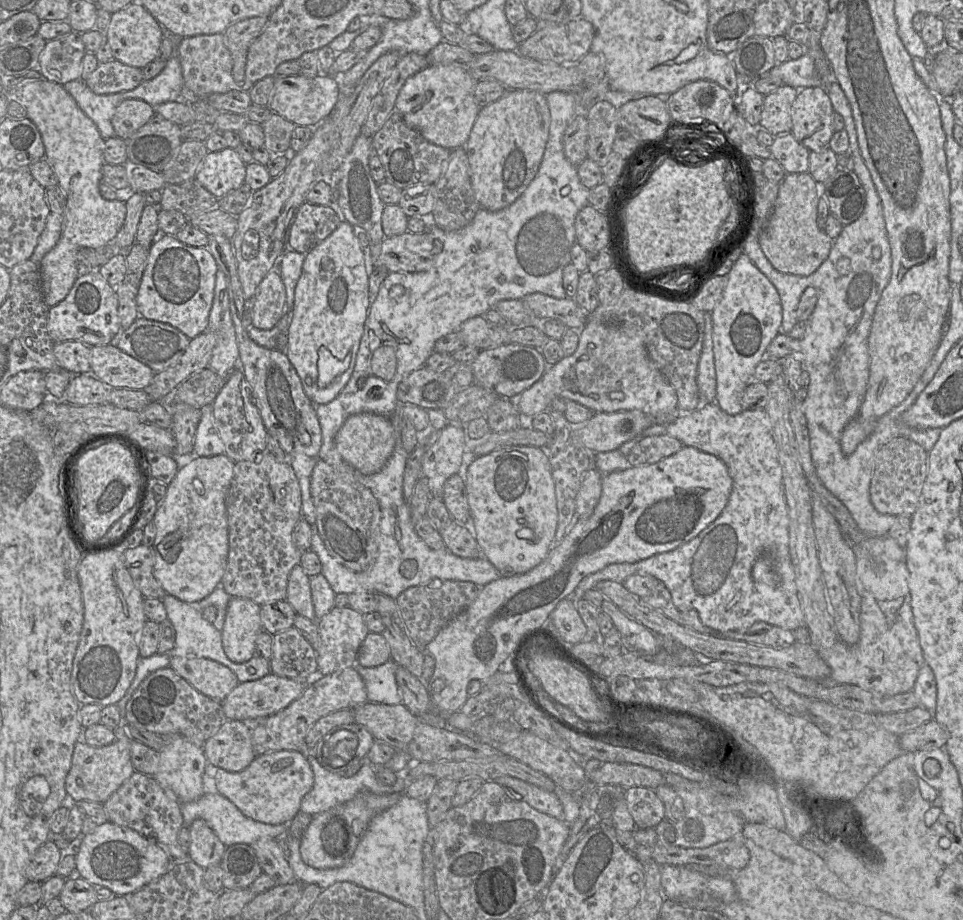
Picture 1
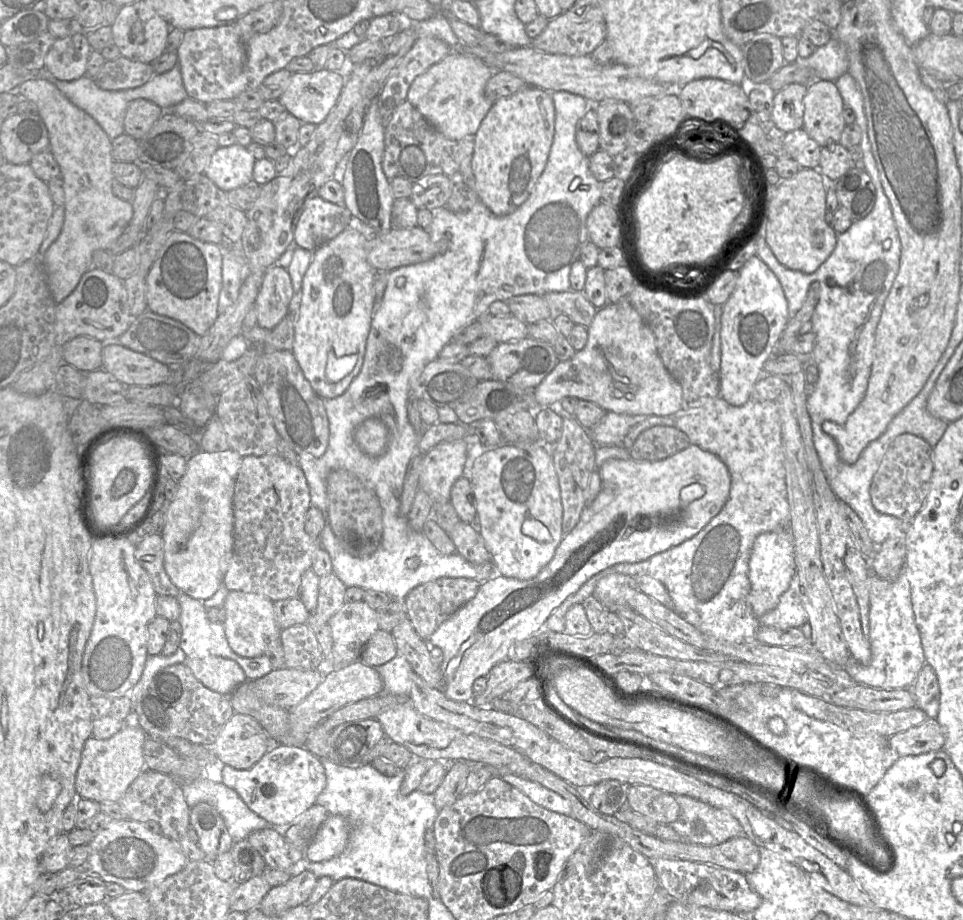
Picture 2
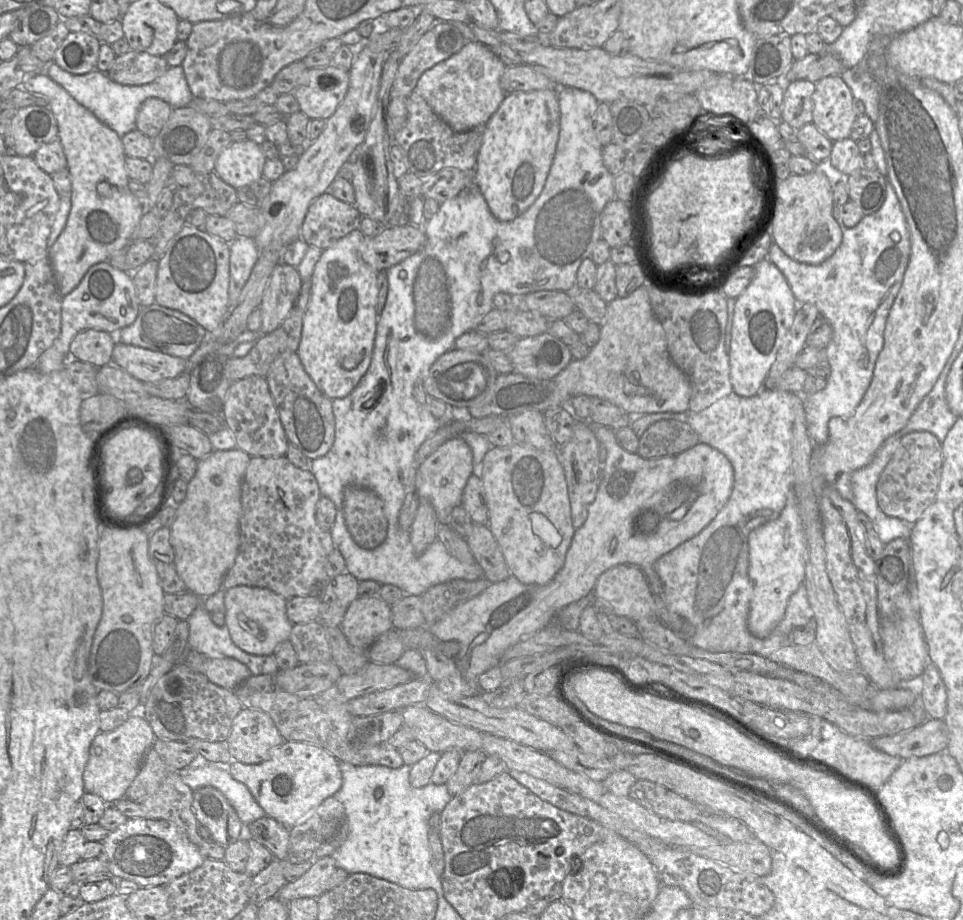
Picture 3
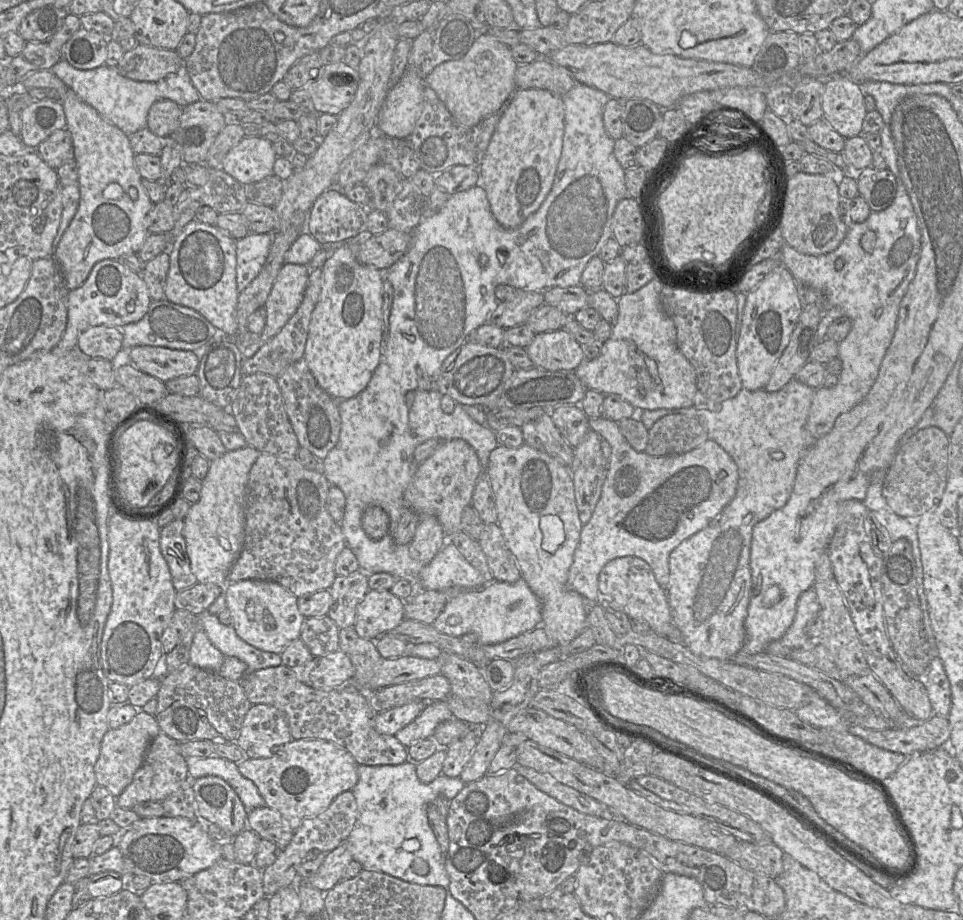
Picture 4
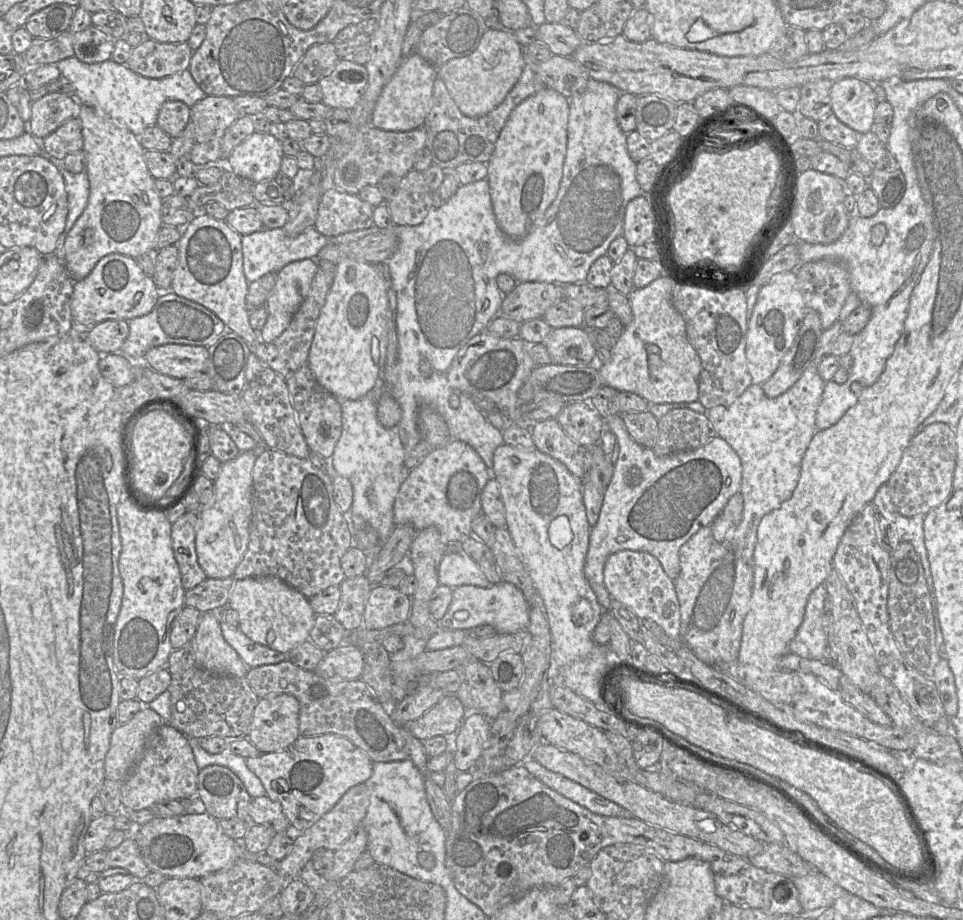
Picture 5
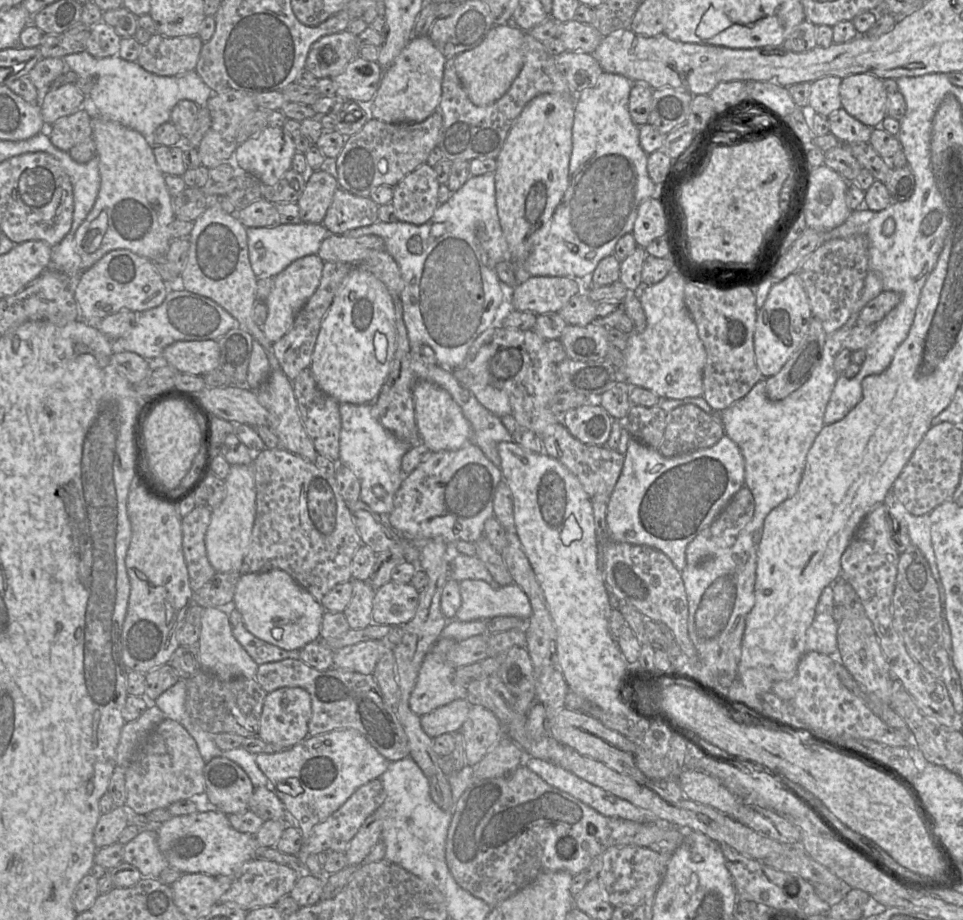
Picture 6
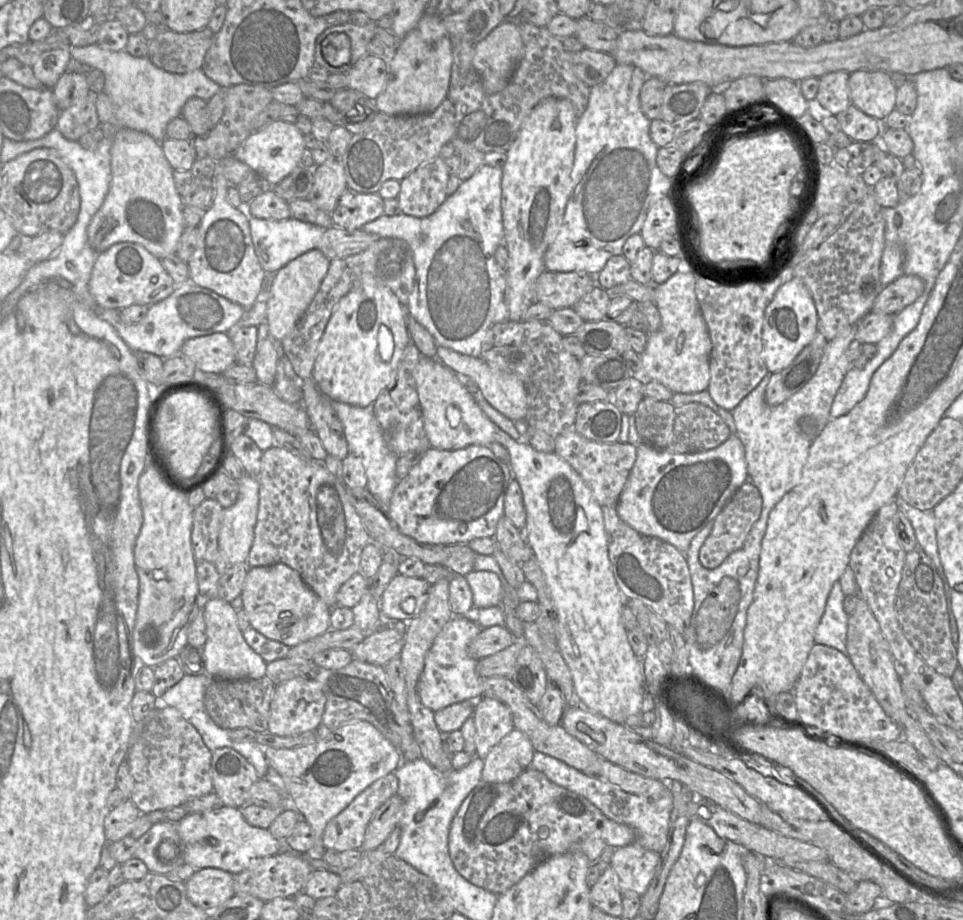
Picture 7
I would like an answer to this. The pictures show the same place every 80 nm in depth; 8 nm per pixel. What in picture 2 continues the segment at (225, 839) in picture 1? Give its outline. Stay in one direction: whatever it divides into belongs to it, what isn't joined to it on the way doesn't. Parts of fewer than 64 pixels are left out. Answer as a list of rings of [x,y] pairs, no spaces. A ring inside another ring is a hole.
[[[197,778],[182,783],[182,789],[190,808],[200,802],[207,802],[218,810],[234,842],[247,839],[252,832],[266,828],[275,828],[285,837],[285,831],[290,826],[290,823],[273,826],[250,810],[241,797],[222,782]]]

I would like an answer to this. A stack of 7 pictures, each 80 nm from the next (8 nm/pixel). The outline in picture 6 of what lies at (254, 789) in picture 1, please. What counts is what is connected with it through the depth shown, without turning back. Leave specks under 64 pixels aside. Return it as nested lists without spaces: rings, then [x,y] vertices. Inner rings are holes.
[[[354,729],[309,736],[291,748],[257,754],[255,761],[268,778],[266,787],[277,795],[286,811],[297,820],[303,842],[309,838],[315,825],[337,811],[359,787],[379,779],[390,763]]]

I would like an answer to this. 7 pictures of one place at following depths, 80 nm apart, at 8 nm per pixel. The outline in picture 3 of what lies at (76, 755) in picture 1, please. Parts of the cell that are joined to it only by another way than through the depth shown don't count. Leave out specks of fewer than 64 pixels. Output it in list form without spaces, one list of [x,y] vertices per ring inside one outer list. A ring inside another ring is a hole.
[[[130,716],[112,732],[99,732],[91,742],[89,759],[83,771],[85,792],[92,793],[113,804],[122,799],[139,773],[148,750],[156,736],[145,718]]]

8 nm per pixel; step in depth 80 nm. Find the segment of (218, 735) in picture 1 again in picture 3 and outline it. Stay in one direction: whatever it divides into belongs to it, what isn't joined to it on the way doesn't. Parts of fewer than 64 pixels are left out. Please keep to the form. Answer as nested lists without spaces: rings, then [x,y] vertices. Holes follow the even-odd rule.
[[[243,709],[232,721],[226,744],[234,761],[259,764],[285,742],[271,717],[257,709]]]

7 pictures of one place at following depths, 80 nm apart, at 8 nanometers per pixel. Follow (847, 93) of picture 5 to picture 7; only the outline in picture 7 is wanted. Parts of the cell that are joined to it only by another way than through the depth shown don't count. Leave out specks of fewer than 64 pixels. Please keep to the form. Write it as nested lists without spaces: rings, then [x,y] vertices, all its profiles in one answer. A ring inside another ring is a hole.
[[[858,70],[849,75],[848,87],[852,106],[881,123],[895,110],[897,87],[887,72]]]

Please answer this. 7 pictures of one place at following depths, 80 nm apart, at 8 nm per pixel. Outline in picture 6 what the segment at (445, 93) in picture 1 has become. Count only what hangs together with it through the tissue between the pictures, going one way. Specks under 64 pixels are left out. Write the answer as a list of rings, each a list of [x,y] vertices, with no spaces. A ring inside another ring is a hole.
[[[493,26],[477,47],[454,57],[453,66],[473,104],[487,106],[508,91],[523,66],[524,36],[517,26]]]

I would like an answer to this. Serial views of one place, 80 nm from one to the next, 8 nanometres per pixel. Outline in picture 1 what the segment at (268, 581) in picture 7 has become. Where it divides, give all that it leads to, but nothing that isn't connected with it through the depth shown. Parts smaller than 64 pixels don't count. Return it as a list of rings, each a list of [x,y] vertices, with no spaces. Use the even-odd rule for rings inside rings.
[[[230,598],[221,639],[224,653],[231,661],[243,663],[255,655],[255,640],[263,631],[259,612],[260,605],[252,600]]]

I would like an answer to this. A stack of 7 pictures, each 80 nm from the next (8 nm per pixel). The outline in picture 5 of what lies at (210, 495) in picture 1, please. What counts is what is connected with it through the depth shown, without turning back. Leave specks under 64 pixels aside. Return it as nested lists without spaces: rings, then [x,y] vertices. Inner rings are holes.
[[[258,446],[252,451],[240,452],[234,459],[221,463],[219,474],[213,480],[212,504],[197,511],[195,550],[206,578],[231,577],[247,549],[252,514],[252,469],[260,449]]]

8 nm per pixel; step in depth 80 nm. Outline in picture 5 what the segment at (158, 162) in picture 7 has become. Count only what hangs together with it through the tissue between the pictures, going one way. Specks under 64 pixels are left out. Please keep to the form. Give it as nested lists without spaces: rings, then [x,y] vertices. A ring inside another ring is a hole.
[[[81,105],[77,118],[81,122],[85,172],[90,193],[88,203],[69,231],[63,249],[63,262],[74,282],[84,279],[97,262],[110,254],[132,258],[156,253],[155,243],[163,227],[162,199],[144,162],[145,150],[125,127]]]

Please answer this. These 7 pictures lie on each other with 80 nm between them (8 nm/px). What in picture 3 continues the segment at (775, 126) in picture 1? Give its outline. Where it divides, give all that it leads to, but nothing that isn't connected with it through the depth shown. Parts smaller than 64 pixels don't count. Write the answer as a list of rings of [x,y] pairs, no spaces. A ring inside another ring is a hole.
[[[812,81],[785,82],[781,121],[797,129],[811,123],[814,91],[815,83]]]

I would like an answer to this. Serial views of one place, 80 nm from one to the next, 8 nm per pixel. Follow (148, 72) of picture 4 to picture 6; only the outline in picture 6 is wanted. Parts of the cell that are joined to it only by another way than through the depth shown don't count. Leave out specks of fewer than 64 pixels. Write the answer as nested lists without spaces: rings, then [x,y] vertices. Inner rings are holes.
[[[153,34],[142,45],[136,62],[159,76],[175,76],[195,69],[203,42],[197,35],[167,37]]]

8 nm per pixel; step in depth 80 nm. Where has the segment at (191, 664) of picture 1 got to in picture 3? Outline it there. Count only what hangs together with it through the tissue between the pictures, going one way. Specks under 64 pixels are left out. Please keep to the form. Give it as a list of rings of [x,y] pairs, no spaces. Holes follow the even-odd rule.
[[[205,657],[199,672],[217,686],[230,690],[234,690],[252,675],[244,663],[232,657]]]

